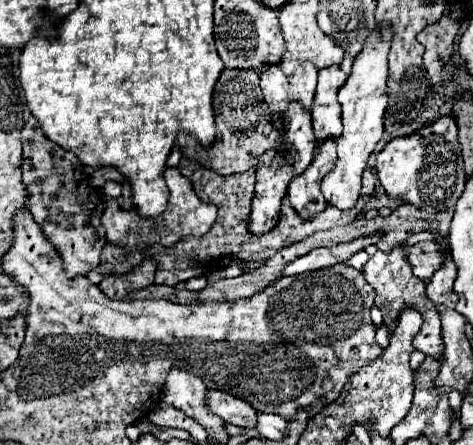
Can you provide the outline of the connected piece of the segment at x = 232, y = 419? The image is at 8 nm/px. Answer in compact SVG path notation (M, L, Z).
M208 389L206 407L210 413L222 417L226 423L232 423L238 427L254 427L256 409L234 395L228 395L218 389Z

